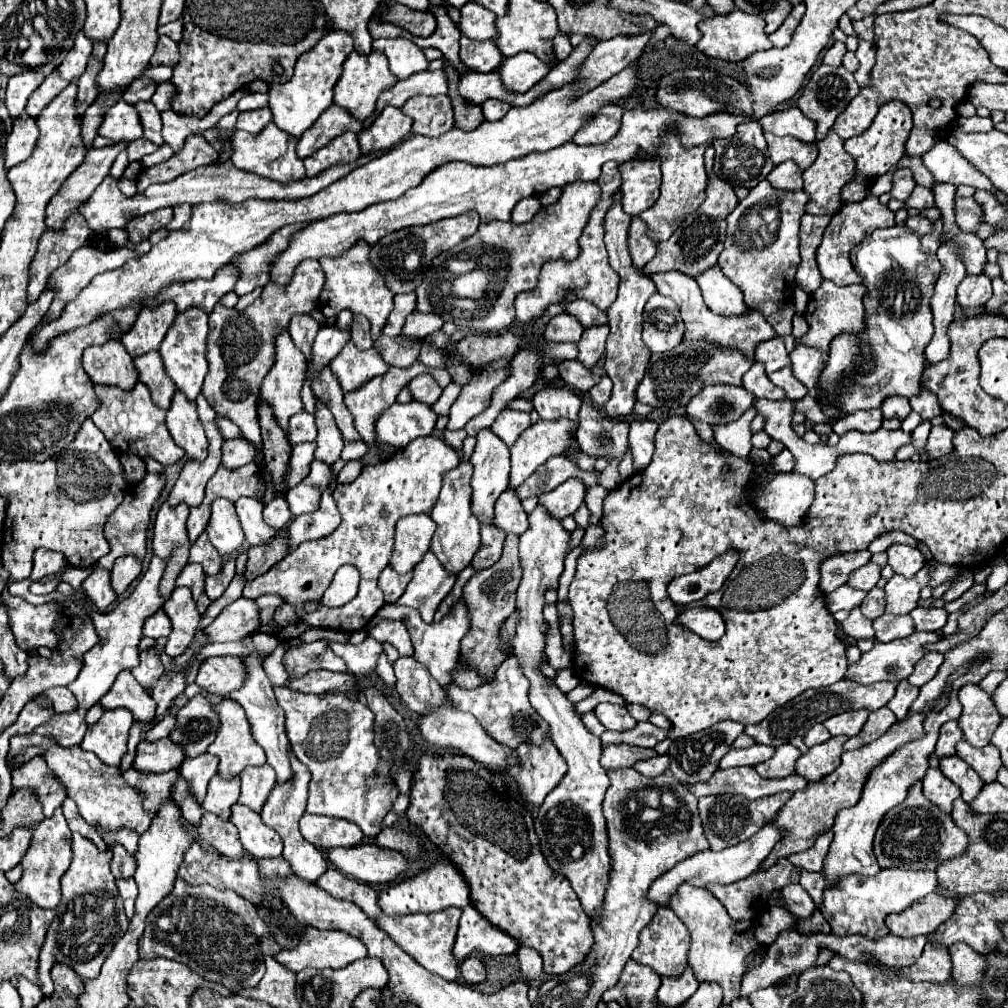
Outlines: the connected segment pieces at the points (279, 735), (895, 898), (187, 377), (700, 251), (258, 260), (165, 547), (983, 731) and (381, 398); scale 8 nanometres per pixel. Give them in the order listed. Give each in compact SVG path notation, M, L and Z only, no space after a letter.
M251 653L251 655L243 657L243 661L245 661L245 667L247 667L245 685L241 689L233 691L229 697L245 707L247 719L251 723L253 737L263 747L263 751L267 755L267 763L275 769L277 783L281 785L281 783L285 783L293 777L293 769L291 769L291 763L289 763L289 737L285 733L285 711L277 705L271 681L267 679L267 675L263 671L263 659L257 653Z
M881 869L875 877L849 875L839 885L833 885L829 887L829 891L825 891L821 913L829 921L833 935L845 937L845 935L857 933L857 935L865 935L867 939L875 941L889 933L885 925L887 915L907 909L917 899L929 895L933 889L937 889L935 871L917 873L911 869Z
M191 307L183 313L177 313L171 329L167 331L163 343L161 343L161 359L165 373L171 377L171 381L177 385L179 391L187 395L189 401L195 401L197 393L201 391L203 377L207 375L207 359L205 359L205 339L207 339L209 327L207 327L207 313L203 309Z
M709 145L705 151L705 169L709 175L705 201L701 203L701 207L695 213L691 213L681 223L681 227L671 235L671 239L657 245L657 255L643 269L643 273L647 277L653 273L661 273L661 271L681 271L689 277L697 277L699 273L703 273L705 269L709 269L717 263L717 257L723 251L723 241L725 241L725 217L735 209L739 199L737 199L733 187L729 183L721 181L713 173L713 155L715 155L715 149Z
M287 225L285 229L279 229L277 233L273 233L265 245L257 245L255 249L245 251L235 257L237 267L239 267L239 275L241 275L235 285L237 295L251 293L253 289L265 287L269 283L271 259L287 247L289 237L301 227L305 227L305 225Z
M165 503L155 519L153 553L169 561L169 567L165 567L165 577L161 579L161 595L165 599L171 597L175 589L175 579L181 573L181 569L187 565L189 547L191 547L185 533L187 515L189 515L187 505L181 503L177 507L169 507L169 503Z
M965 685L959 691L959 701L963 705L959 727L963 729L965 739L973 747L989 745L993 731L1001 723L1001 715L997 715L991 697L979 685Z
M415 361L413 367L409 367L409 369L389 367L389 371L387 371L385 375L375 377L375 379L371 379L369 383L365 383L361 389L357 389L357 391L345 395L345 405L349 407L349 411L351 411L353 417L355 417L355 429L357 429L357 433L361 433L361 439L363 439L367 445L375 445L375 443L377 443L375 419L377 419L385 409L389 409L389 407L397 401L399 391L401 391L413 377L417 377L417 375L421 375L421 373L433 375L435 381L437 381L441 387L445 387L445 385L451 383L451 375L449 375L445 369L429 369L429 367L425 367L421 361Z

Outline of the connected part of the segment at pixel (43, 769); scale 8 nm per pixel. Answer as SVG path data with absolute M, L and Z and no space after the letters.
M41 755L33 757L21 769L13 771L13 789L17 791L21 787L31 787L37 793L45 817L51 817L67 797L65 785L61 785L61 781L57 781L57 777L49 773L49 767L45 765L45 759Z

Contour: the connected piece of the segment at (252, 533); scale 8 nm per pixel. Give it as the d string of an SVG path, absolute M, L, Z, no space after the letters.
M241 497L235 501L237 515L241 521L241 527L245 531L245 539L249 545L265 545L269 543L277 531L263 521L263 503L251 497Z

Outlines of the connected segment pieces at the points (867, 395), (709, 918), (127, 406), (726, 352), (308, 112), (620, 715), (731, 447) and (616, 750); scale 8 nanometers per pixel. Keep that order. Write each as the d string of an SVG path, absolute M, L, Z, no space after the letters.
M935 221L935 233L931 235L915 235L907 227L889 227L877 229L869 237L865 237L855 247L855 271L861 275L867 295L865 295L865 331L857 335L839 335L831 341L829 363L819 377L817 397L825 407L825 413L853 413L859 409L875 409L881 407L881 401L891 395L903 395L907 399L915 397L921 391L921 373L925 369L925 345L929 345L933 337L933 317L929 299L933 295L933 287L937 283L941 263L937 259L939 235L943 229L943 221Z
M689 883L681 885L677 893L671 897L669 907L677 913L677 917L687 925L691 941L689 941L689 967L693 969L697 981L713 981L719 983L725 997L723 1005L729 1005L733 999L739 997L741 989L741 977L745 973L747 965L747 955L753 953L759 943L753 937L753 923L737 923L733 921L721 901L713 897L711 891L707 889L697 889Z
M137 383L131 391L123 391L113 385L95 385L95 393L101 399L101 407L91 419L105 433L115 451L137 455L141 459L153 457L163 467L177 463L185 455L185 451L173 441L165 427L165 411L151 401L149 389L143 383Z
M685 341L665 353L653 353L647 373L637 389L637 399L651 407L665 407L671 413L685 415L685 405L705 385L741 385L741 377L753 361L741 357L735 349L721 349L703 341Z
M331 31L309 53L303 53L297 59L295 73L289 79L289 83L271 85L271 89L269 89L269 109L273 113L273 123L281 131L299 139L303 135L303 131L309 129L327 107L331 107L333 87L335 87L337 79L341 77L343 61L349 57L351 51L353 51L351 35L345 33L345 31Z
M601 703L595 707L595 713L599 717L599 721L613 731L625 731L625 729L633 729L637 725L637 721L633 721L633 717L629 715L627 707L619 707L613 703Z
M753 407L741 415L741 419L729 423L729 425L715 425L713 431L715 431L715 441L719 445L723 445L723 449L727 449L729 453L737 455L737 457L749 457L749 451L751 451L751 429L749 429L749 423L751 419L755 417L753 413Z
M607 745L601 749L601 765L605 769L617 769L617 767L633 767L635 761L641 761L645 757L657 755L655 749L641 749L633 745Z

